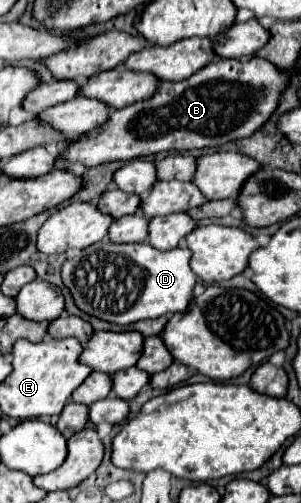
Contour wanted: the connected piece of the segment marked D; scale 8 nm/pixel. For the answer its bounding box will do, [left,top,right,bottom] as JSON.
[61,240,197,324]

